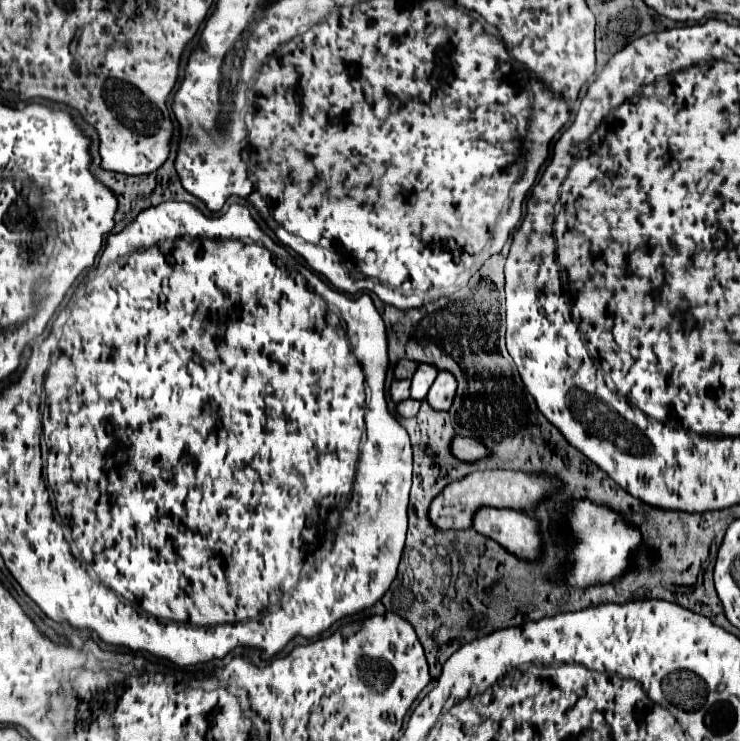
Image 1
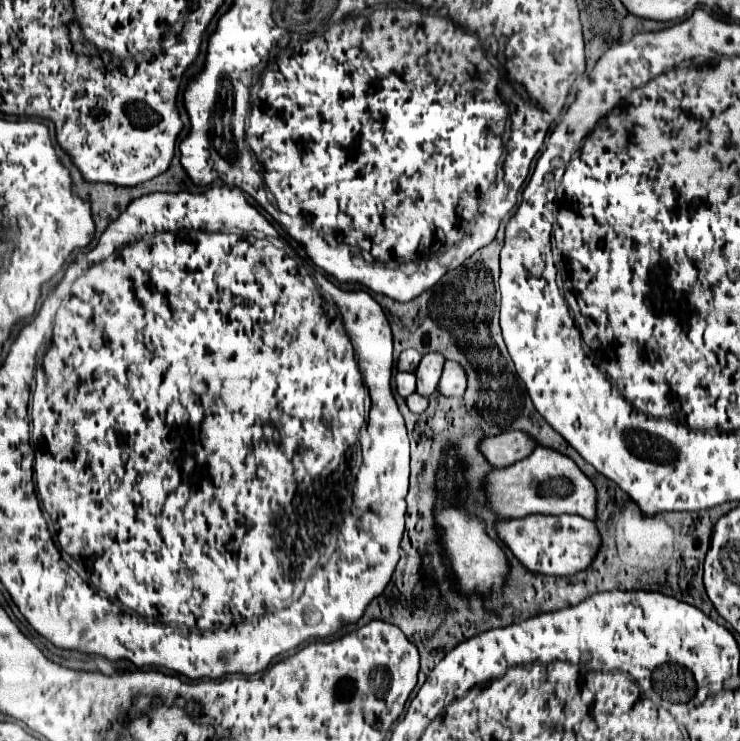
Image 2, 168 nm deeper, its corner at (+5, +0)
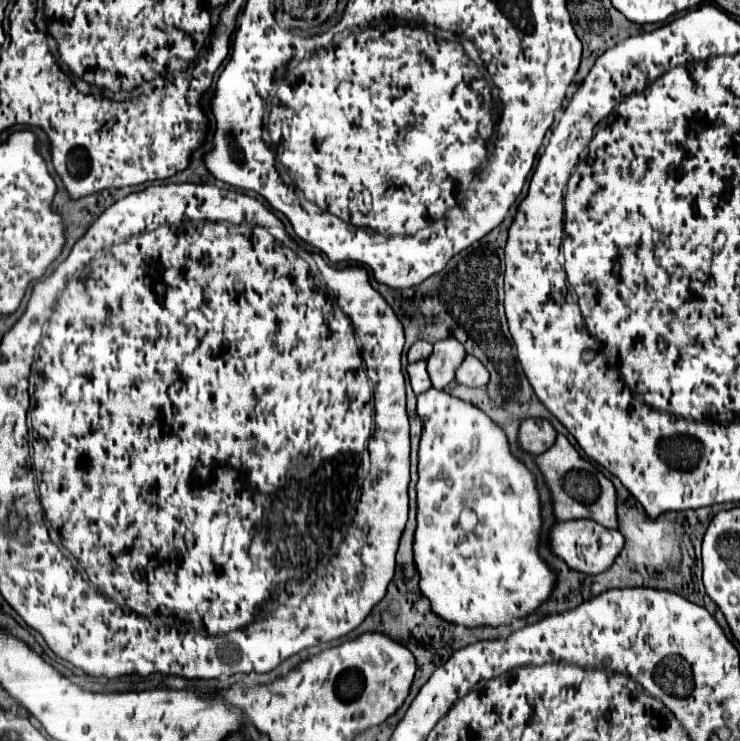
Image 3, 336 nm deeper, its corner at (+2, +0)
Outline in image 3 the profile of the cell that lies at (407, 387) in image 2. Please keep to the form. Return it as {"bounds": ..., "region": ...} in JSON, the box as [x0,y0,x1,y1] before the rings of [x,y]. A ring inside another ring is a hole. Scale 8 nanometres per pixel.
{"bounds":[407,362,431,394],"region":[[[413,362],[407,366],[407,374],[409,374],[409,382],[411,382],[411,388],[415,394],[421,394],[425,390],[431,388],[431,382],[429,382],[429,374],[425,370],[425,362]]]}

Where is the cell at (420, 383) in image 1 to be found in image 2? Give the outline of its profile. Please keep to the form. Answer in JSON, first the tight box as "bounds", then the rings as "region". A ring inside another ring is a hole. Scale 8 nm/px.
{"bounds":[416,352,446,396],"region":[[[438,352],[424,354],[424,358],[420,360],[420,364],[416,368],[416,378],[418,378],[416,390],[418,390],[418,394],[430,396],[438,388],[438,380],[440,380],[444,362],[446,362],[446,358]]]}

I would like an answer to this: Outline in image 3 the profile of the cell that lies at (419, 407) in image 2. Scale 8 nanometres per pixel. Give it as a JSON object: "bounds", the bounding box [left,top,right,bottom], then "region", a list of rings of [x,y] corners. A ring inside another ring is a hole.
{"bounds":[413,388,555,628],"region":[[[431,388],[417,396],[417,414],[423,420],[423,434],[419,444],[419,508],[413,552],[421,576],[421,594],[431,600],[431,608],[439,618],[469,628],[485,624],[501,626],[513,618],[531,614],[549,598],[555,584],[555,574],[537,556],[541,504],[535,490],[535,476],[511,456],[503,430],[473,404]],[[463,508],[473,508],[479,518],[471,532],[459,526]]]}

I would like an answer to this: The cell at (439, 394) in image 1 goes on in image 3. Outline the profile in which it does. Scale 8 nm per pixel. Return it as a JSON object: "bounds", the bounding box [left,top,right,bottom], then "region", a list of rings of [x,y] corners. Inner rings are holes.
{"bounds":[455,354,489,388],"region":[[[467,354],[461,366],[455,370],[455,382],[469,388],[481,388],[485,386],[485,382],[489,382],[489,372],[485,370],[485,366],[481,366],[481,362]]]}

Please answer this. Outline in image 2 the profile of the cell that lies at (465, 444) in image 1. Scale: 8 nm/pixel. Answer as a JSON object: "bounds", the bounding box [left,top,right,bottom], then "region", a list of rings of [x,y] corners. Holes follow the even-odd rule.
{"bounds":[482,430,536,468],"region":[[[520,430],[502,432],[498,436],[488,436],[482,440],[482,452],[486,460],[496,468],[504,468],[518,460],[524,460],[534,452],[536,446],[536,440]]]}

